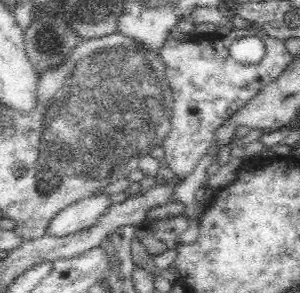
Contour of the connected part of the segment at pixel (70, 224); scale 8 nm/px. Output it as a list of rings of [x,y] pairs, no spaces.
[[[98,194],[88,196],[84,200],[78,200],[61,210],[48,222],[45,234],[52,237],[63,237],[84,230],[96,222],[96,218],[111,205],[109,196]]]

